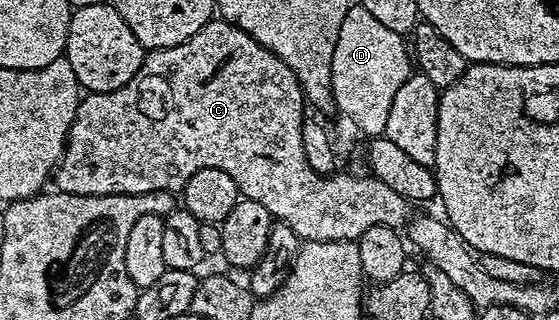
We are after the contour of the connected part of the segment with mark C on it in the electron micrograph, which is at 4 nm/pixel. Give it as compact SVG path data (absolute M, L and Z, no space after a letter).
M211 21L200 29L200 33L192 33L188 41L171 47L159 47L151 50L143 58L140 69L124 85L115 91L95 91L86 93L79 98L76 117L72 121L72 129L66 138L66 148L62 154L62 160L58 162L52 176L55 188L64 193L73 195L139 195L140 193L152 193L153 191L181 192L186 182L192 177L192 173L200 173L200 169L224 169L232 181L236 181L238 193L241 198L260 201L264 209L268 209L271 220L288 225L298 238L307 243L316 241L344 241L345 239L356 241L364 233L364 229L372 229L372 225L388 225L401 228L407 218L406 207L408 201L400 197L388 185L373 177L361 179L358 175L317 175L308 165L308 157L304 157L304 141L302 140L302 124L304 122L304 96L298 78L280 57L276 57L267 47L259 45L248 33L244 33L239 27L225 21Z

